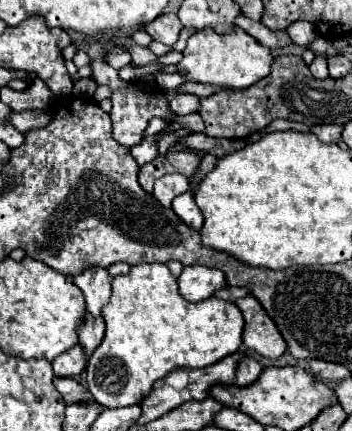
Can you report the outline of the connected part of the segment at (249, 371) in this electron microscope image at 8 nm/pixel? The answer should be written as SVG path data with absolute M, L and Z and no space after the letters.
M243 355L243 357L239 359L237 371L235 371L235 383L237 383L239 387L251 385L251 383L261 375L261 371L263 371L263 367L261 367L255 359L251 359L249 355Z

